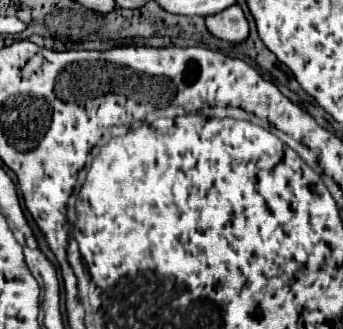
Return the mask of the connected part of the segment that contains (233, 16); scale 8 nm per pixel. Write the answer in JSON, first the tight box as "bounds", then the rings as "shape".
{"bounds":[206,6,248,42],"shape":[[[228,6],[226,10],[206,16],[206,28],[210,34],[214,34],[220,40],[228,42],[242,42],[248,38],[248,22],[244,18],[244,12],[240,6]]]}

